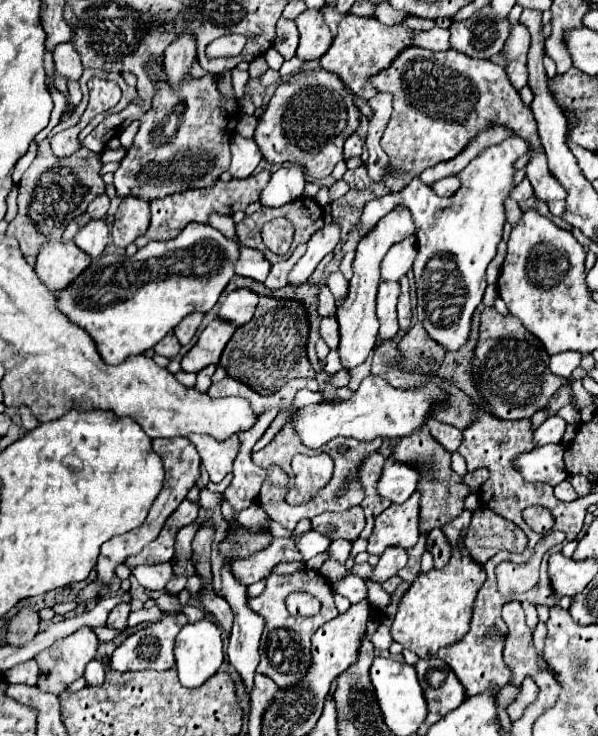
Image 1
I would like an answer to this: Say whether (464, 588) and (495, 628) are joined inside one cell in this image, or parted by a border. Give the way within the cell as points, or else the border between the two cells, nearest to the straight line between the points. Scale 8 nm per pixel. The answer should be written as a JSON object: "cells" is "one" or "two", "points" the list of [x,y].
{"cells":"two","points":[[437,657],[438,650],[441,647],[454,645],[468,632],[473,616],[475,599],[483,583],[487,580],[487,572],[484,565]]}

